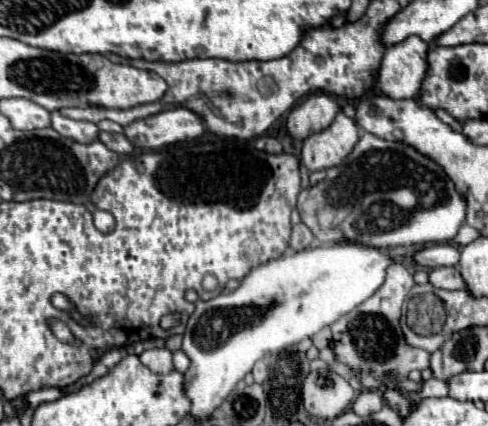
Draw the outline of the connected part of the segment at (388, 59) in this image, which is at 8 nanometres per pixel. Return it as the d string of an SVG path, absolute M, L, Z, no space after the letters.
M409 37L385 49L377 73L375 89L391 99L413 99L419 95L421 81L427 75L429 43Z

